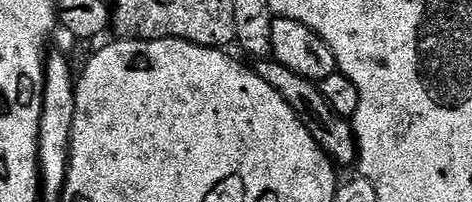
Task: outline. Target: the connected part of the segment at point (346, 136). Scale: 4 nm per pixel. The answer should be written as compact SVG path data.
M262 58L257 61L256 71L268 86L279 92L288 102L298 117L310 128L311 134L324 151L329 154L335 165L357 165L358 142L354 139L354 126L349 119L342 117L329 105L327 98L322 93L321 87L315 81L305 80L300 74L288 70L288 66L278 63L273 58Z

